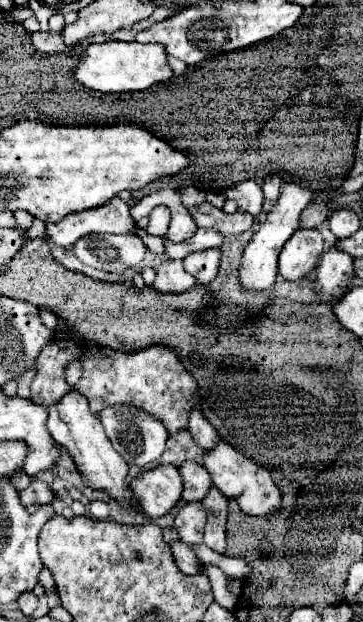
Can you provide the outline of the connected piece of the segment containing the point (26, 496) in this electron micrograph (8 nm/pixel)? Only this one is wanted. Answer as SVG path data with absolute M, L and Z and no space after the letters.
M41 480L31 482L29 488L23 490L19 496L21 496L23 506L31 506L31 504L51 504L53 498L55 498L51 486L47 482L41 482Z

